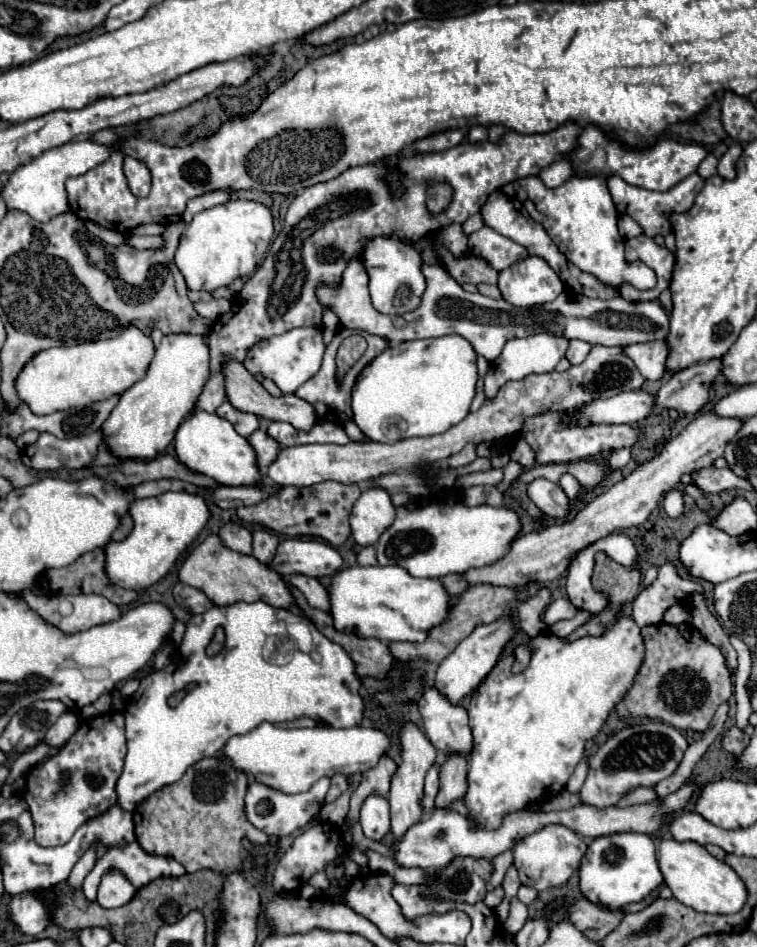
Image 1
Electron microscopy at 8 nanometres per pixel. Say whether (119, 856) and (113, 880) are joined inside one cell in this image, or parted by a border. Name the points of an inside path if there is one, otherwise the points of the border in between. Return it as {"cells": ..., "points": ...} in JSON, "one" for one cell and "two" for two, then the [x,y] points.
{"cells":"two","points":[[96,900],[102,875],[105,875],[109,870],[121,871],[130,880],[130,883],[138,889]]}

